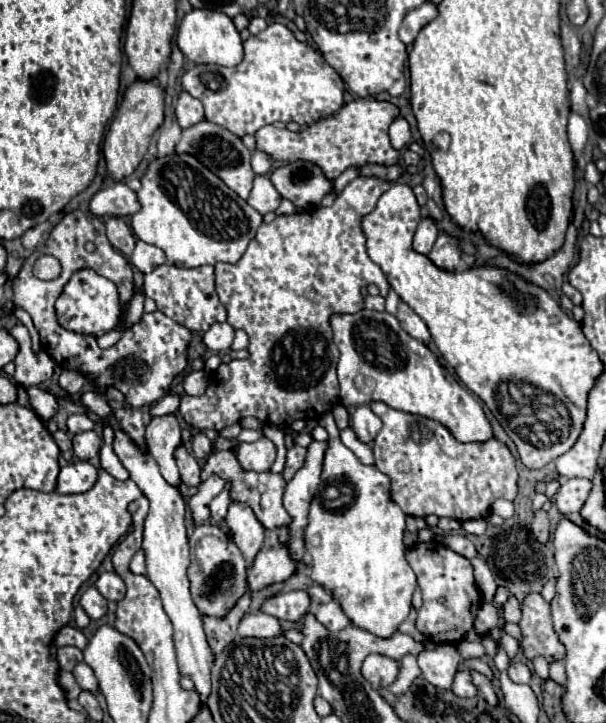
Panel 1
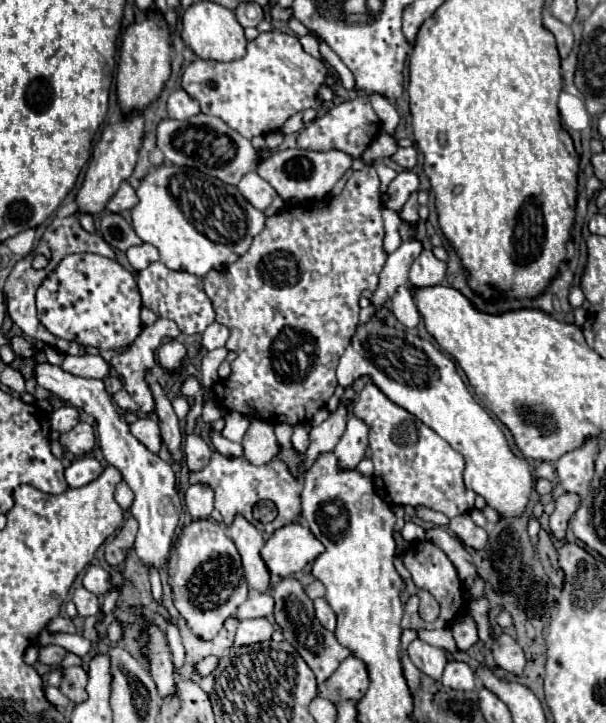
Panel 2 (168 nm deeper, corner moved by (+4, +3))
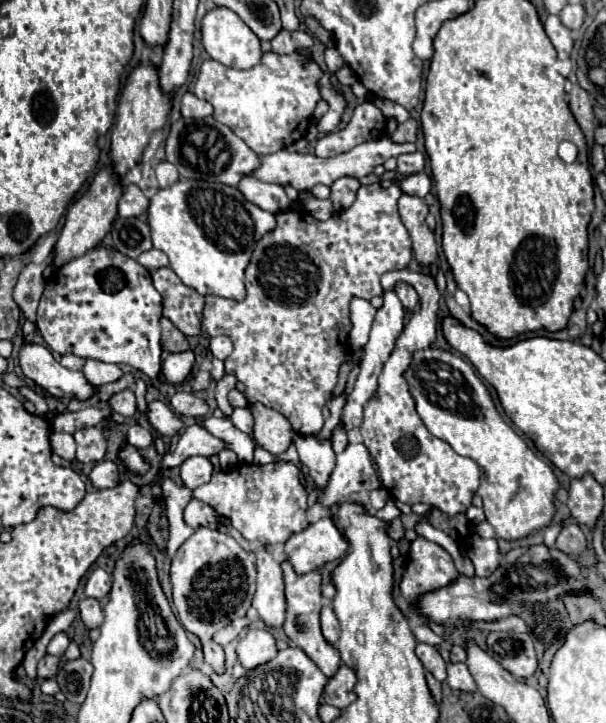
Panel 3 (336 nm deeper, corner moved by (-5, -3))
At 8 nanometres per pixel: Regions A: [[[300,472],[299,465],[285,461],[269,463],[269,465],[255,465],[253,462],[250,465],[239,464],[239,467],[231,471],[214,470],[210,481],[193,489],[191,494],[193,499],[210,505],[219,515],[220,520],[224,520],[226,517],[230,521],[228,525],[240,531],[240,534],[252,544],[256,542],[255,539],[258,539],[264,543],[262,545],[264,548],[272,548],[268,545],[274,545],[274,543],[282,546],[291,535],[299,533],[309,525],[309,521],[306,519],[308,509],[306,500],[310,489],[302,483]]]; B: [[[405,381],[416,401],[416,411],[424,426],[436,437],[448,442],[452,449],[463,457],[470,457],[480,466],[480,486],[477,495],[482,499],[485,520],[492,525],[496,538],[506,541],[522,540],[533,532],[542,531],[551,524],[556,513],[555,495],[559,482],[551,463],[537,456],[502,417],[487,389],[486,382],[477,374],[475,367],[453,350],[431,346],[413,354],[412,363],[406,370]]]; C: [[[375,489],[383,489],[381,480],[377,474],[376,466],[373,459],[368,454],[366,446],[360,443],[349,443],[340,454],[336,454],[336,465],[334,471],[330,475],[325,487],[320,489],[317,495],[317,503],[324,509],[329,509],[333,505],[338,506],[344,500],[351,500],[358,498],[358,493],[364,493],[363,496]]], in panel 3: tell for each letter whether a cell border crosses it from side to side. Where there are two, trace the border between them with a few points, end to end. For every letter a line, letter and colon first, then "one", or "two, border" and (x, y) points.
A: one
B: one
C: one

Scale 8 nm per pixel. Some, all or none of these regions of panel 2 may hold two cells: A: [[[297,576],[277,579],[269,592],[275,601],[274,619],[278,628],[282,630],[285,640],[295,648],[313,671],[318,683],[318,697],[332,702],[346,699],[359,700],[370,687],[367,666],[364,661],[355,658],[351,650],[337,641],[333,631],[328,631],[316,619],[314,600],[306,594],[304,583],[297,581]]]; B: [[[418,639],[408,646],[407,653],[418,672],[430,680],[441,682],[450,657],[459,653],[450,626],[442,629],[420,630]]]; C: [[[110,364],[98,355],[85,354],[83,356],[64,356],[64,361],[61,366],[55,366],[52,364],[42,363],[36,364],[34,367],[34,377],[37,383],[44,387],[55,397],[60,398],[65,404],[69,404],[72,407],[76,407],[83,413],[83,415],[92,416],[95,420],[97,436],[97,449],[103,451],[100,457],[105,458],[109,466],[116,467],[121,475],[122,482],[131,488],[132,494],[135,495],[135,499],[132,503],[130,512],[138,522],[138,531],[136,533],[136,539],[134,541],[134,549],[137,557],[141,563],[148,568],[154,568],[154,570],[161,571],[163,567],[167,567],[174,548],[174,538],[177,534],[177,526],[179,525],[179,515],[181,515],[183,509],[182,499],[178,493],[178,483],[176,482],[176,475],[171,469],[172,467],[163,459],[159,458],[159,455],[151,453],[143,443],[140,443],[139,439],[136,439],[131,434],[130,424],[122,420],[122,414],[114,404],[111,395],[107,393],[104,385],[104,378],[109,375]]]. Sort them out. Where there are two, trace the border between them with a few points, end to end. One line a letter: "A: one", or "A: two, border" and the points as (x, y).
A: two, border (351, 654), (334, 670), (318, 685)
B: two, border (418, 638), (442, 648), (449, 657)
C: two, border (60, 368), (76, 376), (103, 380)

